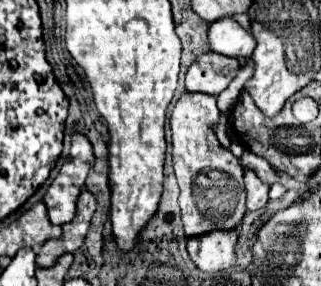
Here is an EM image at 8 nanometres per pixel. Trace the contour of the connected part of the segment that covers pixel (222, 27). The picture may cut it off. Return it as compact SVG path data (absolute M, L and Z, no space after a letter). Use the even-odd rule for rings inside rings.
M220 18L208 26L208 44L210 50L224 56L250 56L256 42L254 36L242 30L234 18Z

